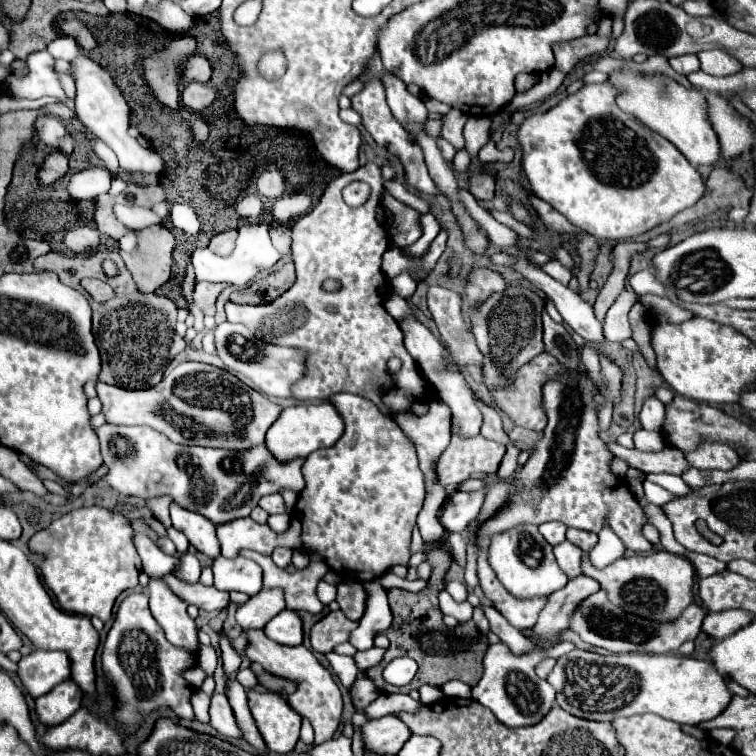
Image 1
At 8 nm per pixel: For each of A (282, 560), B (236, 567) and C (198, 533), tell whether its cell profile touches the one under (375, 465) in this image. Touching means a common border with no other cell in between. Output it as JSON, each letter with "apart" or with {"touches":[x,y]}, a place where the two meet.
{"A":{"touches":[281,547]},"B":{"touches":[229,558]},"C":{"touches":[218,540]}}

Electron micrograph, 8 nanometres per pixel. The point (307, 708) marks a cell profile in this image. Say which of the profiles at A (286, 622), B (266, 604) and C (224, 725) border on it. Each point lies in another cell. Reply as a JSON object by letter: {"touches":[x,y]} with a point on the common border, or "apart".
{"A":{"touches":[279,642]},"B":{"touches":[254,628]},"C":"apart"}

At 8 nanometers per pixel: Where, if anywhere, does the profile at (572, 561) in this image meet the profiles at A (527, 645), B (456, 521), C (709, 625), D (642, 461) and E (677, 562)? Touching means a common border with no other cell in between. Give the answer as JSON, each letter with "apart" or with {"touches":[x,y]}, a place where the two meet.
{"A":"apart","B":"apart","C":"apart","D":"apart","E":{"touches":[581,563]}}

